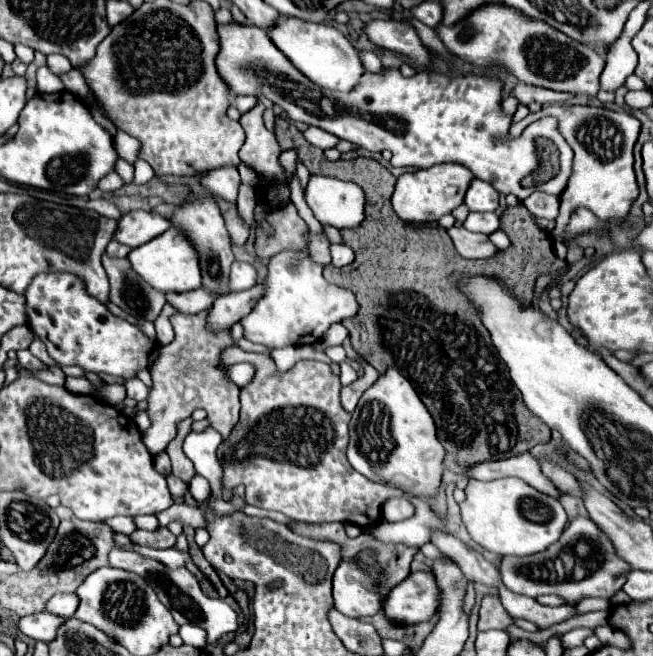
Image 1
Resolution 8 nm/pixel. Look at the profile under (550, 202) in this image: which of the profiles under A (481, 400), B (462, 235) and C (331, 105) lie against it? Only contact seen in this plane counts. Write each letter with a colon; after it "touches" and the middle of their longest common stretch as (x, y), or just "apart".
A: touches (526, 209)
B: apart
C: touches (541, 191)

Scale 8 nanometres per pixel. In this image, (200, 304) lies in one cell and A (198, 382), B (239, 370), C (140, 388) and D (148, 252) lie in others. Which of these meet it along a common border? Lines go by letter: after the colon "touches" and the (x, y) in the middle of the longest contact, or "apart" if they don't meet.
A: touches (190, 313)
B: apart
C: apart
D: touches (182, 292)

